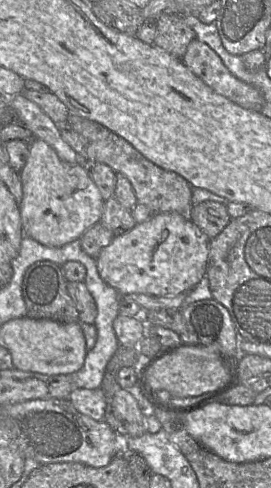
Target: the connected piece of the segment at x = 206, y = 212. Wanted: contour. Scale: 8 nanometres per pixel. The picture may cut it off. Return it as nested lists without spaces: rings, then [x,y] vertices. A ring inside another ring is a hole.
[[[211,200],[193,205],[188,217],[210,240],[220,234],[231,220],[226,205]]]

